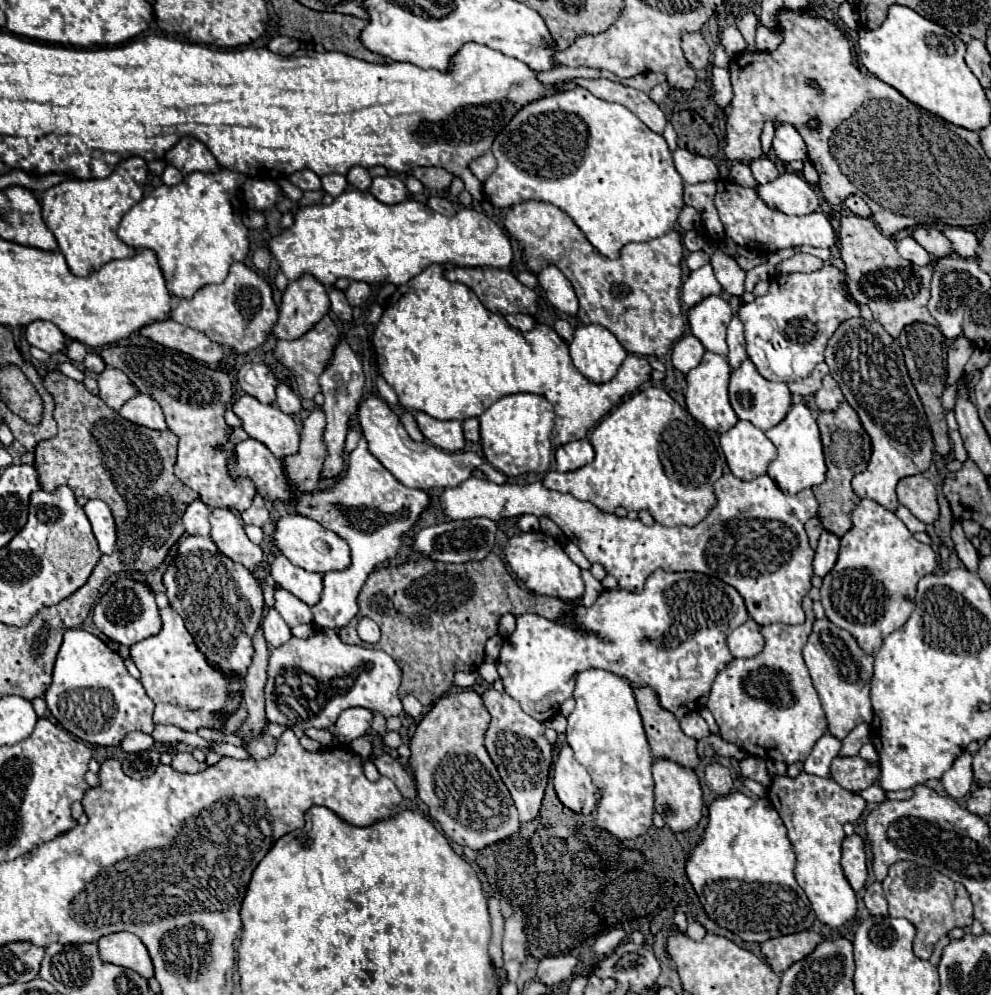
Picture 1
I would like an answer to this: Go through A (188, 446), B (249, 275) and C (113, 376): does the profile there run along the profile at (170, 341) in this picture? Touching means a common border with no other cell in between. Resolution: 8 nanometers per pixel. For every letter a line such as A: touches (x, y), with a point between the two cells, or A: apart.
A: touches (184, 353)
B: touches (201, 332)
C: apart

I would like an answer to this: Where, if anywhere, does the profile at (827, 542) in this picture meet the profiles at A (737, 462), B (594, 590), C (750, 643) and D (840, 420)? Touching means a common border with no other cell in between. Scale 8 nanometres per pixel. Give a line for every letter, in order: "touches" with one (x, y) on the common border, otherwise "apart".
A: apart
B: apart
C: apart
D: touches (832, 533)

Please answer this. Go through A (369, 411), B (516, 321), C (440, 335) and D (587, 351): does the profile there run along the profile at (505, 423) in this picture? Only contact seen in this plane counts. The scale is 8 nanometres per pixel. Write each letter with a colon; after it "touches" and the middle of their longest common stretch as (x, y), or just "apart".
A: touches (495, 468)
B: apart
C: touches (532, 393)
D: apart

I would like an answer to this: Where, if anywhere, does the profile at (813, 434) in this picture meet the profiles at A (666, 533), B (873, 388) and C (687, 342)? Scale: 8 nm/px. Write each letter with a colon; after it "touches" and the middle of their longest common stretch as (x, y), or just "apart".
A: touches (784, 490)
B: apart
C: apart

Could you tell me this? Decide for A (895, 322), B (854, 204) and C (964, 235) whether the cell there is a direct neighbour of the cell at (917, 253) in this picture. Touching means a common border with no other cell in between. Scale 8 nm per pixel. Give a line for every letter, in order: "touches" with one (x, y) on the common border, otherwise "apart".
A: touches (910, 260)
B: apart
C: apart

